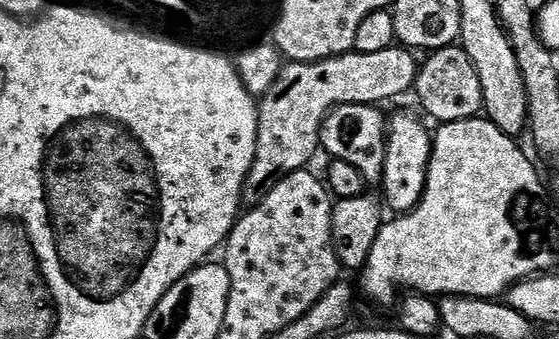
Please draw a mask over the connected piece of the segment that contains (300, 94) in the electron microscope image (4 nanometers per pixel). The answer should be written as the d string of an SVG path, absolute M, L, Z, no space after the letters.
M400 45L383 49L379 53L363 53L356 49L348 51L346 55L332 55L330 59L320 59L314 63L286 62L281 68L279 77L267 89L267 93L260 96L257 105L259 117L259 133L257 134L257 148L255 161L251 165L251 173L247 173L245 188L241 194L241 202L246 208L259 205L271 189L283 177L296 171L306 170L310 166L313 154L321 147L321 126L325 118L337 107L348 103L368 103L370 105L384 104L384 99L397 99L414 90L419 70L419 59L412 50Z

